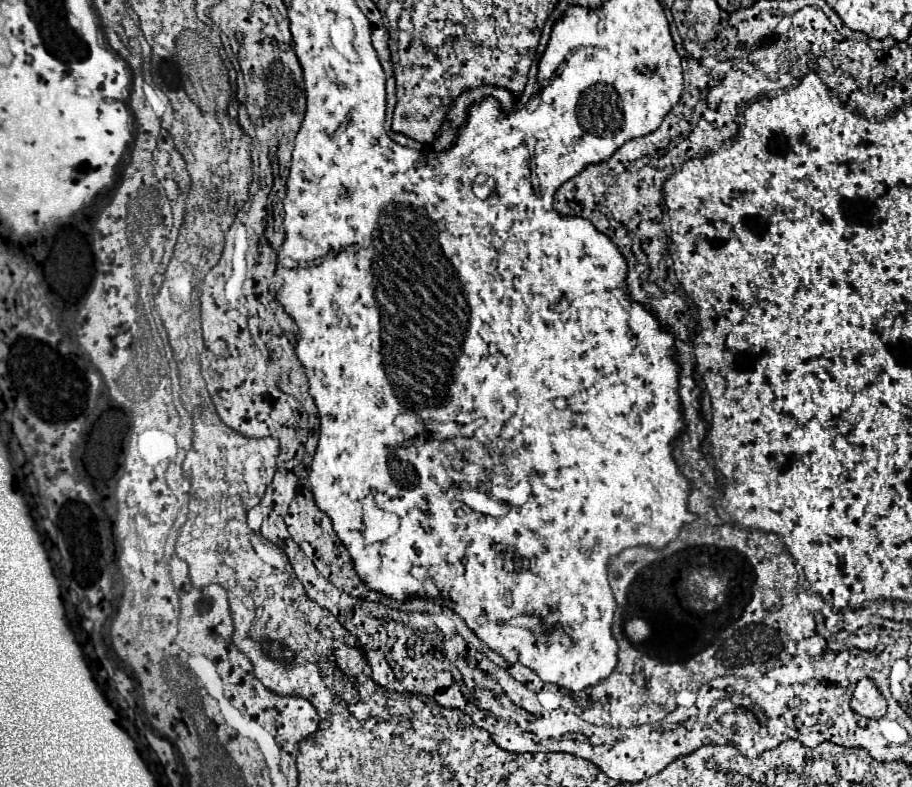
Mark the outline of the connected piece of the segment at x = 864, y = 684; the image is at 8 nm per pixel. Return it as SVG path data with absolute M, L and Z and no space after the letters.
M865 678L865 680L859 680L853 692L851 708L865 718L883 718L887 712L887 702L883 694L877 690L875 682Z

